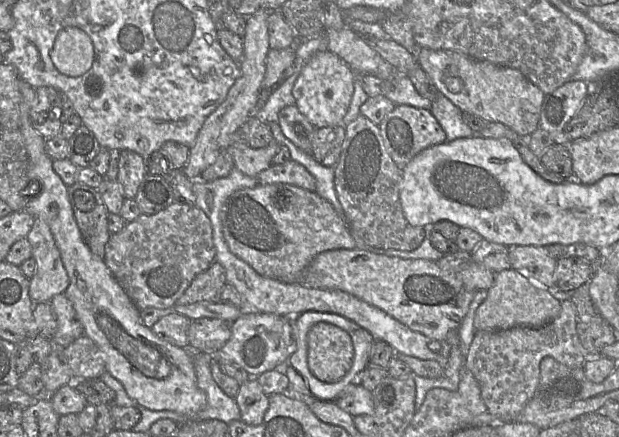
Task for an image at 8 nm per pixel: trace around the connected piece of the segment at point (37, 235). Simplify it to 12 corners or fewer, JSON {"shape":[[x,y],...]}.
{"shape":[[34,217],[26,239],[35,304],[65,293],[69,277],[50,227]]}

